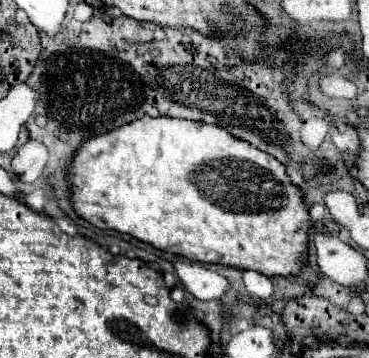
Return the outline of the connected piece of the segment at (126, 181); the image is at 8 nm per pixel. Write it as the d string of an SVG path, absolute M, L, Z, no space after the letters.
M140 117L134 119L132 123L126 123L118 129L106 131L102 135L94 135L86 139L78 149L74 151L74 157L68 167L68 183L70 183L70 201L78 217L86 219L98 229L114 229L120 233L128 233L130 237L150 243L152 247L160 251L168 251L198 263L220 263L220 265L230 265L238 269L252 269L256 273L264 273L266 277L274 275L296 275L300 267L304 265L304 259L308 255L308 229L310 225L310 215L308 207L304 205L302 191L294 187L284 171L284 165L270 157L268 153L252 147L250 143L232 137L226 129L216 127L216 125L206 125L206 123L196 123L196 121L186 121L186 119L174 119L174 117Z

